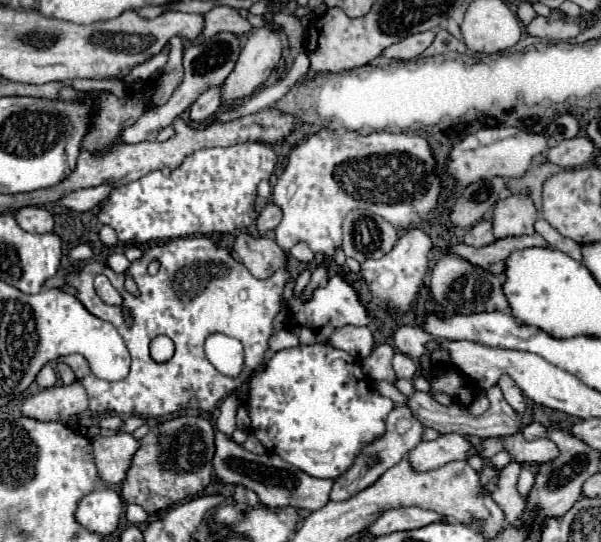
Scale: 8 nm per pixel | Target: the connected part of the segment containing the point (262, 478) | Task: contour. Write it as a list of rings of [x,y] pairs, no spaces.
[[[219,430],[215,432],[213,468],[215,468],[215,474],[221,482],[241,484],[241,486],[253,490],[259,496],[259,500],[269,508],[295,506],[295,508],[305,508],[305,510],[315,512],[329,502],[329,490],[333,486],[333,480],[313,478],[313,476],[305,474],[303,470],[289,466],[287,462],[277,458],[277,454],[267,454],[267,452],[265,454],[253,454],[253,452],[245,450],[241,444],[233,442],[229,436],[225,436]]]

